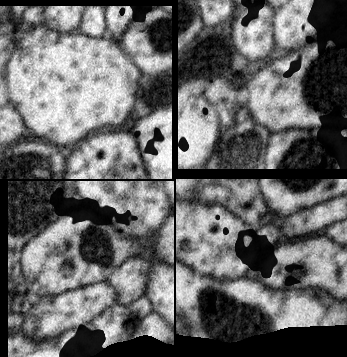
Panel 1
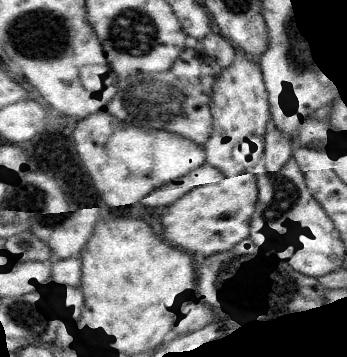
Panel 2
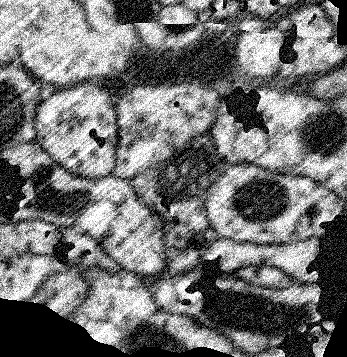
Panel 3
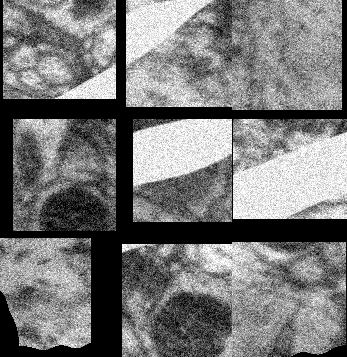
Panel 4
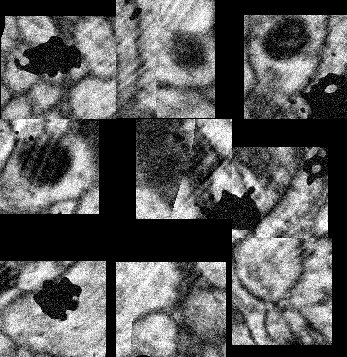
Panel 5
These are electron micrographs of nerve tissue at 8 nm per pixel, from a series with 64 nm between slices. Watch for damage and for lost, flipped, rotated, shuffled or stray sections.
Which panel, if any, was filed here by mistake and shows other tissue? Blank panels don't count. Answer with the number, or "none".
4

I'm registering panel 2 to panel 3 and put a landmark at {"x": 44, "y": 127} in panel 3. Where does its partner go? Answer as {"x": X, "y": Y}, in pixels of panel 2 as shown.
{"x": 230, "y": 240}

